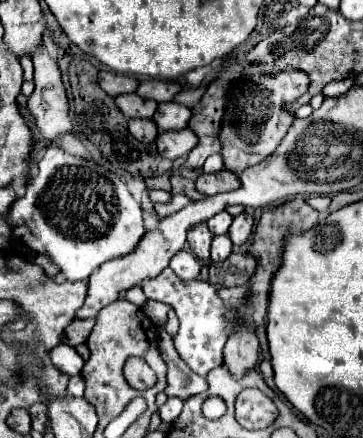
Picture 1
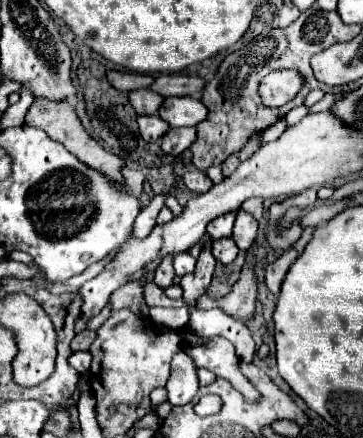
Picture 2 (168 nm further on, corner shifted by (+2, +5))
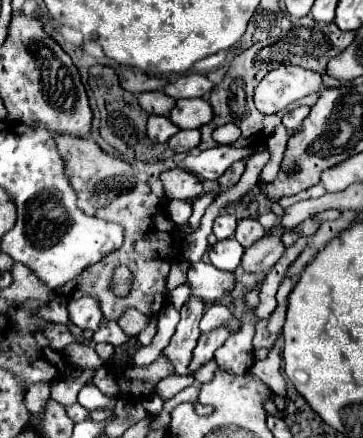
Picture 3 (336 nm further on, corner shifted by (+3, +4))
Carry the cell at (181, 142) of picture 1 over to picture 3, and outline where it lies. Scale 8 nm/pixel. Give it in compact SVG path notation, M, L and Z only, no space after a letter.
M191 129L191 131L179 131L177 135L173 135L173 139L169 139L169 147L175 153L187 153L191 149L195 149L201 141L201 131L199 129Z

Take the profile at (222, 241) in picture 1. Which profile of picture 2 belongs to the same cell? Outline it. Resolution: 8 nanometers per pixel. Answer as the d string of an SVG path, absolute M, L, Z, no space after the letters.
M220 238L220 240L214 240L212 244L212 254L218 262L224 262L224 264L230 264L236 254L238 254L238 246L234 244L232 238Z

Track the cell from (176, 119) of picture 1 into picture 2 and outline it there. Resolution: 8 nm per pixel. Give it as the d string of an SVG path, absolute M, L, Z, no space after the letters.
M190 96L166 98L158 110L158 116L170 126L196 126L206 118L206 106Z

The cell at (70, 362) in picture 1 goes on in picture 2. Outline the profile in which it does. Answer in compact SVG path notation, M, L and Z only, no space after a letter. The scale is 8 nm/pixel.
M72 352L72 354L70 354L70 364L72 364L80 374L88 372L90 360L92 360L92 356L90 356L88 352Z

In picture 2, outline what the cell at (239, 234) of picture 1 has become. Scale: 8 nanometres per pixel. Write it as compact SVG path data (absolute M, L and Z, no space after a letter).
M238 210L238 216L236 216L236 222L234 222L234 232L232 232L236 246L246 252L250 248L250 244L254 242L256 232L258 232L256 218L252 214L244 212L244 210Z

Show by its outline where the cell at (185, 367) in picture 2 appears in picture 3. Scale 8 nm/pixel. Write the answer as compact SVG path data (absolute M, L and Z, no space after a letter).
M225 325L213 329L213 331L209 331L209 333L203 333L203 335L199 337L199 341L197 341L195 351L193 351L193 361L191 361L191 365L189 365L191 373L193 373L195 369L199 369L203 363L207 363L209 359L213 359L213 353L215 353L229 337L231 337L231 331L229 331Z

